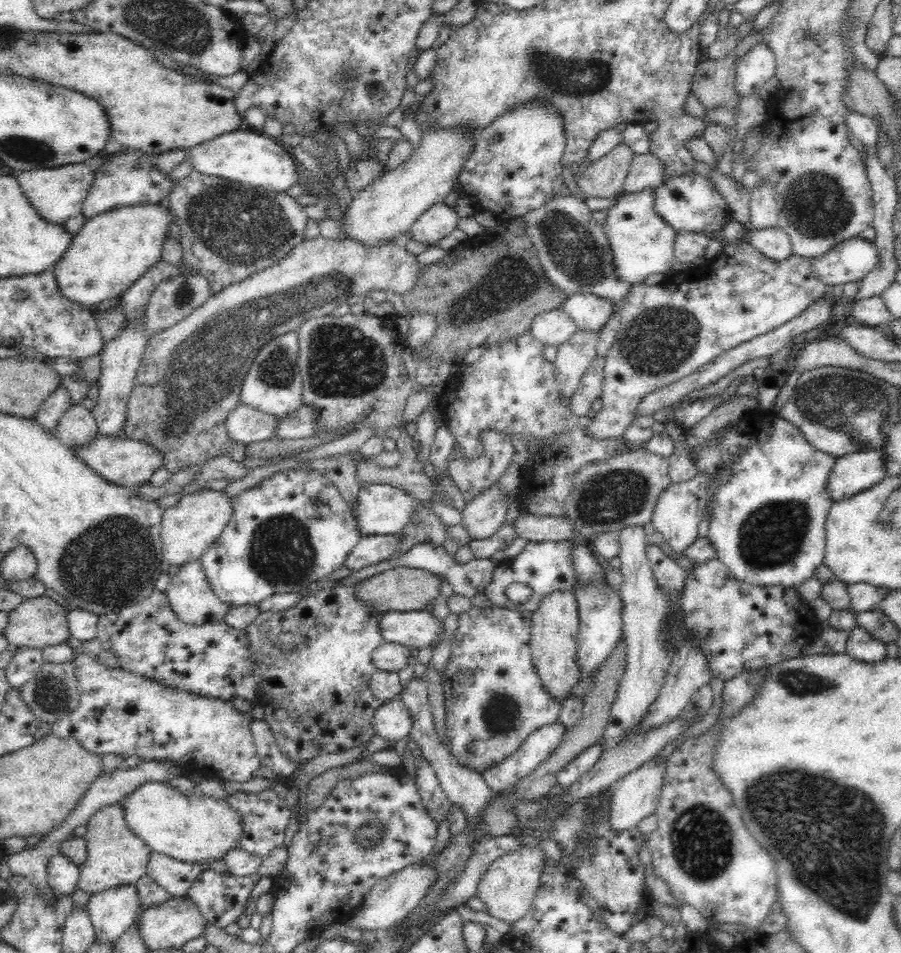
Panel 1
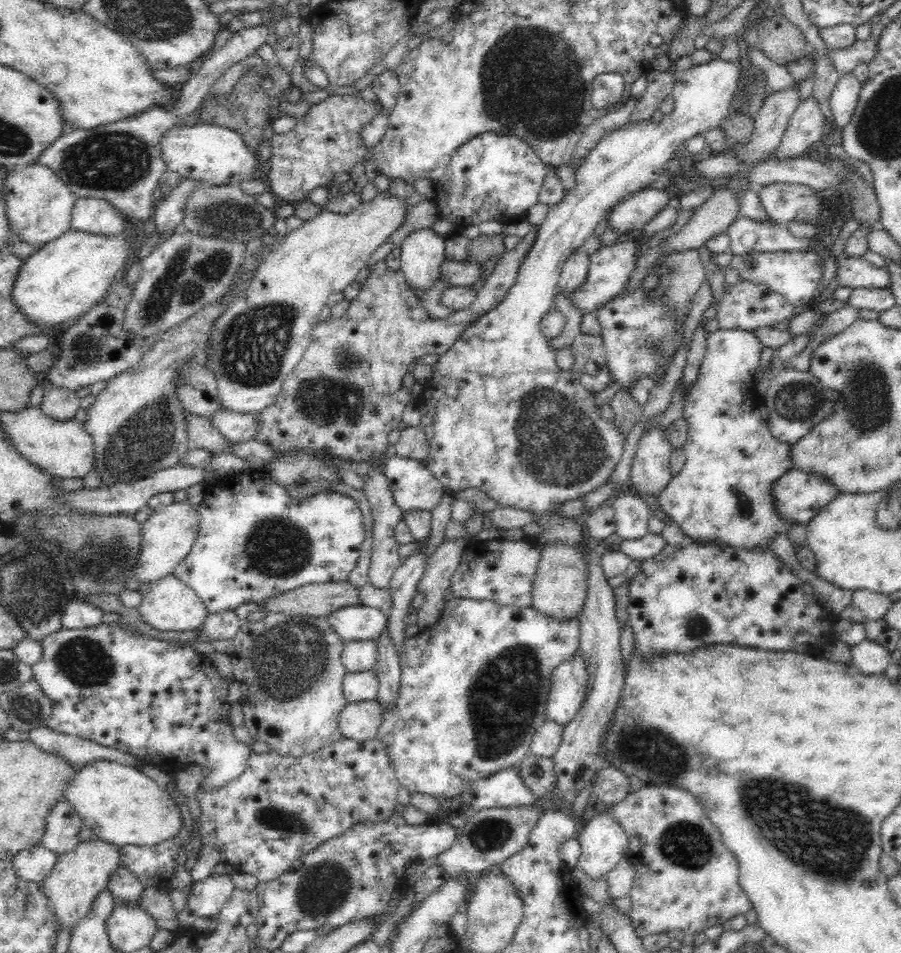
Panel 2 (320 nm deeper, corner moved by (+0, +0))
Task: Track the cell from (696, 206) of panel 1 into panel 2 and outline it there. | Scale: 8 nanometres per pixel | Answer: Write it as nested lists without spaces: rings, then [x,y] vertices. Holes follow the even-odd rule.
[[[646,187],[610,210],[607,231],[614,230],[618,235],[634,233],[634,228],[639,230],[664,204],[669,204],[666,191]]]

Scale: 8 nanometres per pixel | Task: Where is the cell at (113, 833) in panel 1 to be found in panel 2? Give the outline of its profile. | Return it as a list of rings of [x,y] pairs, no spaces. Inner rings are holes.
[[[94,841],[79,842],[72,851],[59,856],[52,871],[40,882],[42,893],[52,907],[54,919],[57,920],[59,932],[72,929],[86,914],[92,901],[99,892],[106,889],[108,876],[117,870],[121,864],[118,846],[106,841],[94,843]]]

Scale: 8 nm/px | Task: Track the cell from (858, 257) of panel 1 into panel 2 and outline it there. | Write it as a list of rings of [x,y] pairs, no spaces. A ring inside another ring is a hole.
[[[729,249],[726,253],[732,255],[726,268],[735,270],[740,280],[763,284],[772,291],[781,294],[795,307],[812,302],[812,294],[822,278],[823,263],[820,255],[814,251],[750,251],[734,254]]]

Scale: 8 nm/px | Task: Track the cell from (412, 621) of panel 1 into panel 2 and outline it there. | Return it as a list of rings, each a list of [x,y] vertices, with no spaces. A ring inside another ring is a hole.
[[[346,606],[325,616],[332,631],[344,642],[372,640],[386,628],[388,615],[371,606]]]

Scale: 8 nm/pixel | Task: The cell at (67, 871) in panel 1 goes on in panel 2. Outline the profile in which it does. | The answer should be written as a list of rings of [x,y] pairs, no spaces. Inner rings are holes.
[[[40,844],[18,852],[11,862],[20,879],[40,883],[52,871],[58,858],[56,852],[51,852]]]

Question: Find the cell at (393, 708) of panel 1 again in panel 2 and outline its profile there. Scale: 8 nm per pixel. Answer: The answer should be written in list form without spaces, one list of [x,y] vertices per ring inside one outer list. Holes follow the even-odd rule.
[[[374,700],[349,702],[338,714],[342,737],[364,742],[374,739],[382,716],[382,705]]]

